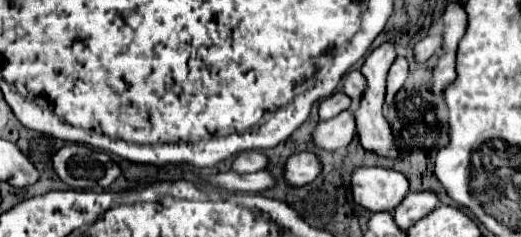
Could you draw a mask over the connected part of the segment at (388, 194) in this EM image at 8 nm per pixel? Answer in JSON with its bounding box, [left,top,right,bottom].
[351,168,409,212]

